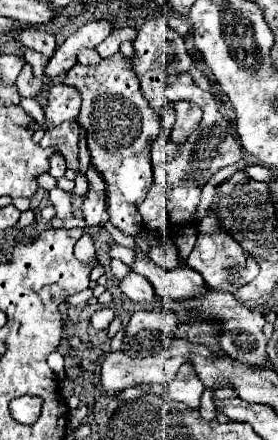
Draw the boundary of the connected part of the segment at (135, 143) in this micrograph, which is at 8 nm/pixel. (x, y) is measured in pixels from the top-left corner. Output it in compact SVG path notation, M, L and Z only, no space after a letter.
M120 51L102 59L98 65L74 65L62 83L78 89L82 97L76 123L86 129L90 165L102 175L106 183L110 221L132 237L142 231L138 205L144 201L152 183L150 147L162 131L162 117L144 99L140 79L134 75L130 59Z

